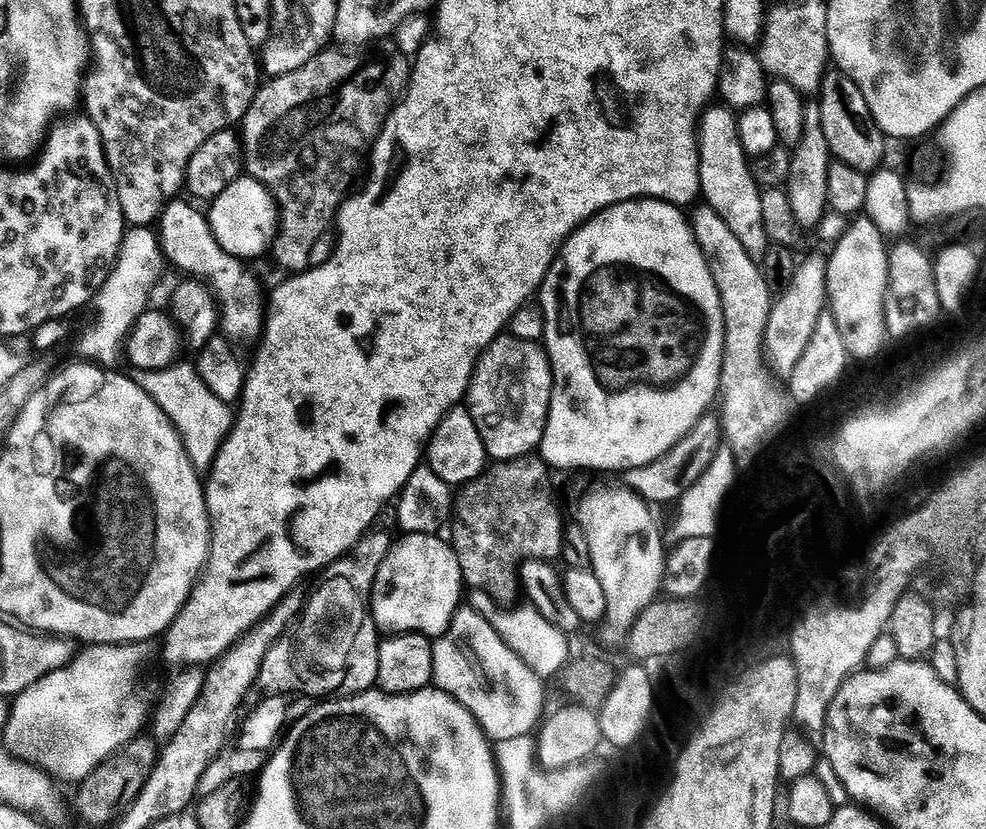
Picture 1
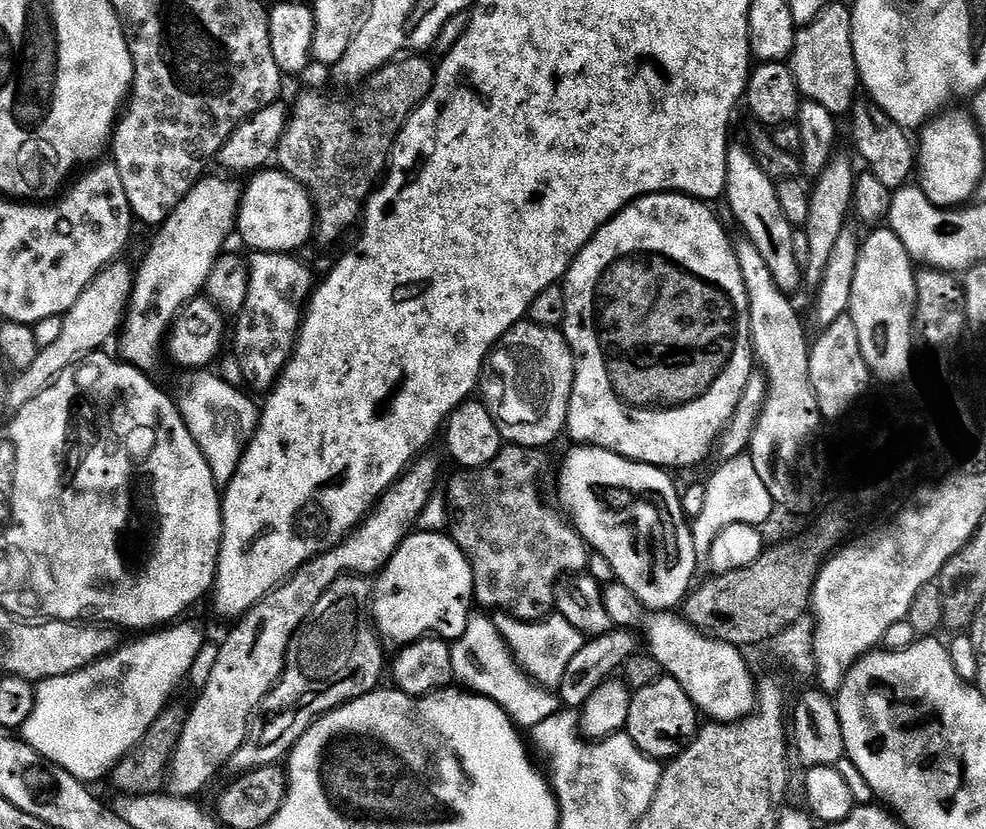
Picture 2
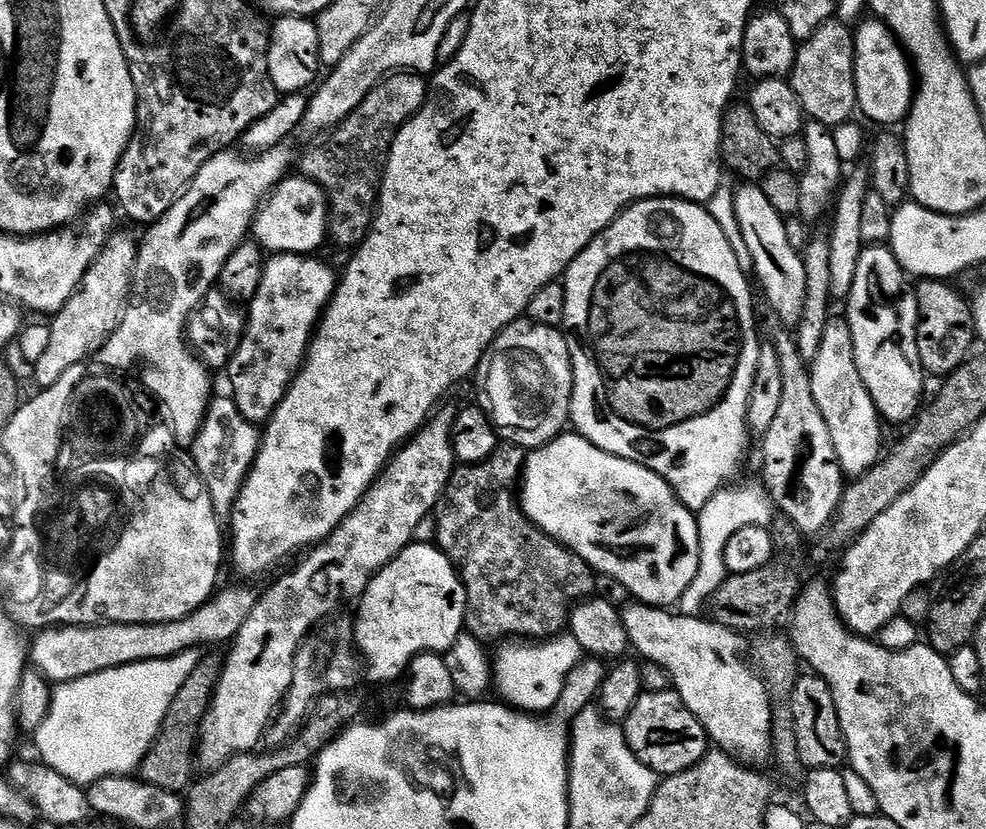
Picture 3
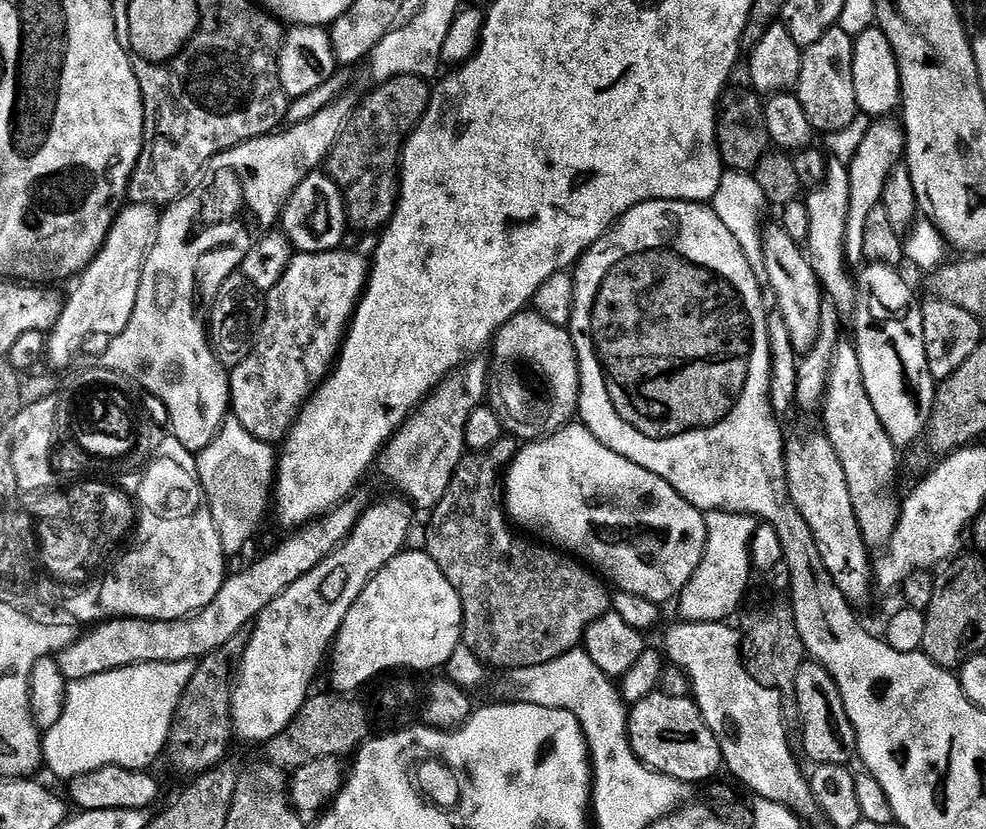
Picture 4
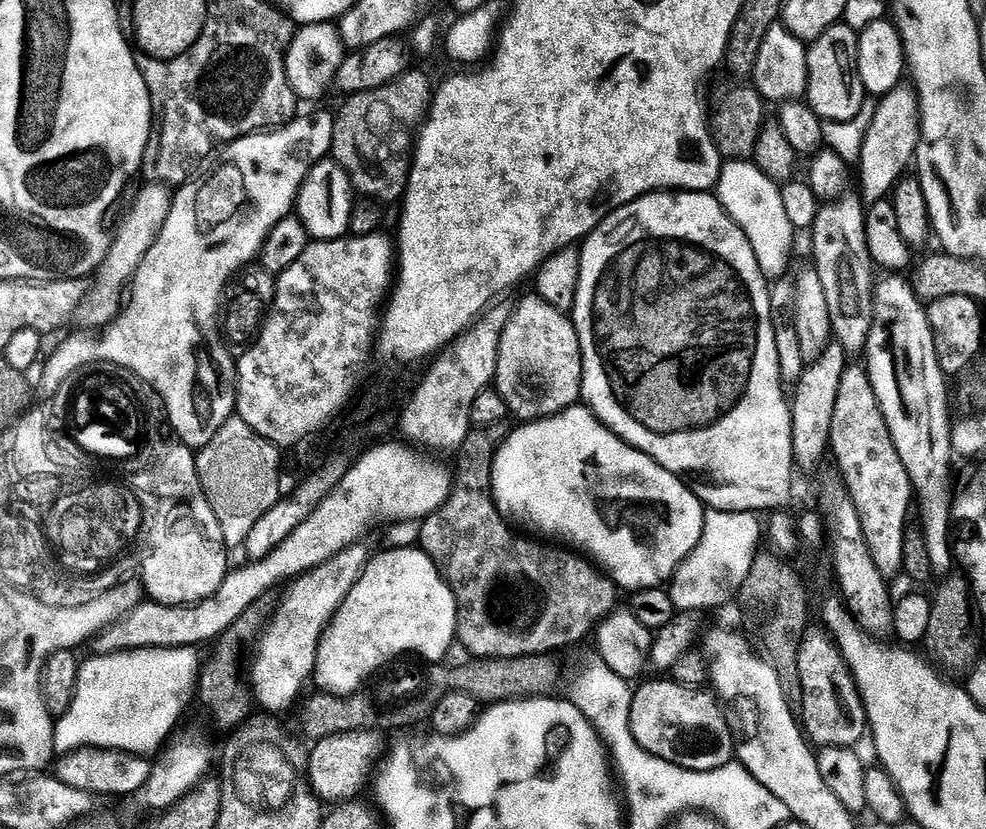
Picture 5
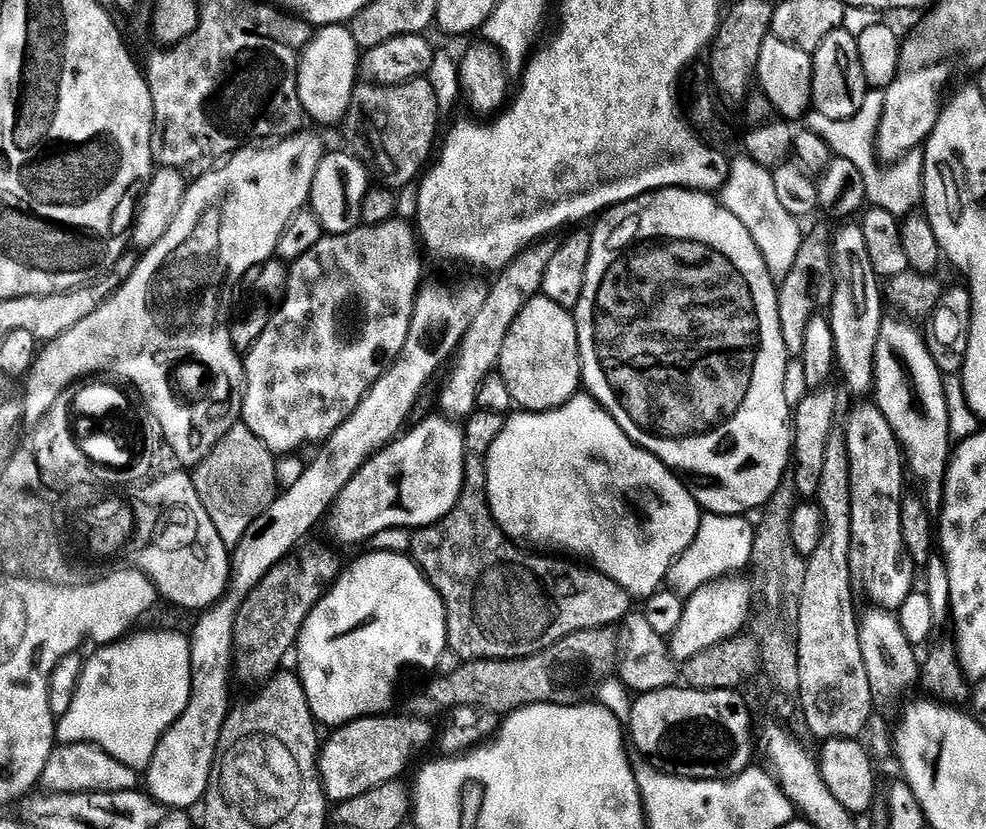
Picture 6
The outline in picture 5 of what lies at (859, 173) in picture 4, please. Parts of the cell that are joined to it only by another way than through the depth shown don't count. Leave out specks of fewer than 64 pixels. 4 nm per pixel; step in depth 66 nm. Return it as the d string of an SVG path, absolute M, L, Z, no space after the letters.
M896 87L892 92L886 93L874 109L858 163L860 184L864 187L862 199L868 206L883 201L895 189L907 173L904 171L907 168L909 171L910 165L915 161L916 147L920 145L920 102L911 87Z

